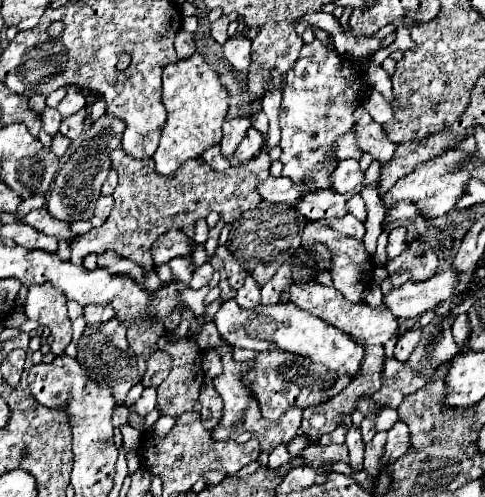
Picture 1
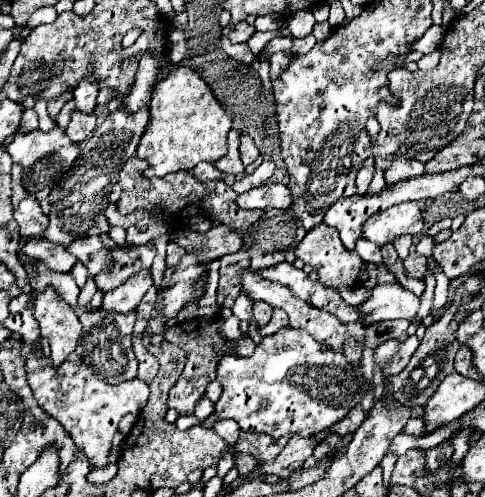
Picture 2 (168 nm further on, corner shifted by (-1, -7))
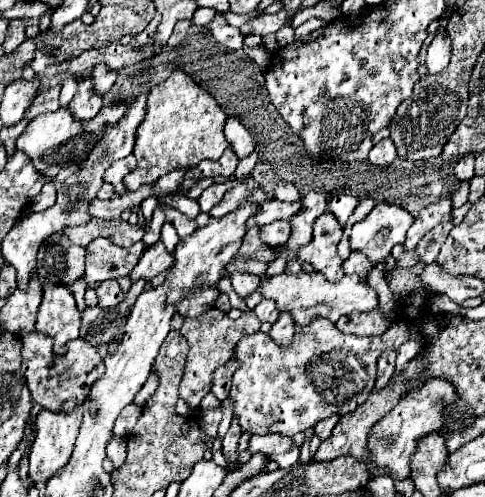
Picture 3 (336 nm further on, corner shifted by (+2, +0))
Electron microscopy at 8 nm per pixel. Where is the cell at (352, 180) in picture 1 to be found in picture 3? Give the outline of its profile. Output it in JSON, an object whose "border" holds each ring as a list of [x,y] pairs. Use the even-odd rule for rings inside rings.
{"border":[[[383,139],[377,145],[373,145],[373,149],[369,151],[369,163],[375,167],[385,167],[389,163],[393,163],[393,159],[397,157],[395,149],[393,149],[393,141]]]}

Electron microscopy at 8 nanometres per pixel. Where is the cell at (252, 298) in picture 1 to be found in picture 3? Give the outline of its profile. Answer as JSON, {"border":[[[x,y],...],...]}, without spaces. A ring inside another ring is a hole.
{"border":[[[261,299],[261,303],[253,311],[259,317],[259,321],[269,321],[271,323],[271,321],[277,321],[277,317],[279,317],[279,309],[277,309],[273,299]]]}

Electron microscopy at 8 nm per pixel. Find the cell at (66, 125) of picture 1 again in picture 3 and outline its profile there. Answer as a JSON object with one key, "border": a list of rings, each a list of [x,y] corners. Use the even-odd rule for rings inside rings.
{"border":[[[87,75],[79,77],[77,93],[69,103],[69,111],[73,113],[73,117],[79,121],[91,121],[99,113],[101,105],[103,105],[103,99],[101,99],[101,95],[93,93]]]}

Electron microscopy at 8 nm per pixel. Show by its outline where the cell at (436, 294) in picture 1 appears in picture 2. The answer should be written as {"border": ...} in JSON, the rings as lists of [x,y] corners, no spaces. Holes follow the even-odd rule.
{"border":[[[398,282],[378,284],[372,288],[372,294],[358,306],[358,312],[364,316],[364,326],[370,326],[380,320],[404,318],[412,320],[418,312],[420,298]]]}

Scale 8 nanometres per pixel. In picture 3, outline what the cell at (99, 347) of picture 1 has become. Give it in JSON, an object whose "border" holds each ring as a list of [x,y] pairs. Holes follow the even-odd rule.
{"border":[[[137,281],[131,285],[129,293],[125,299],[111,307],[111,309],[101,309],[99,305],[95,307],[85,307],[81,313],[81,337],[91,343],[101,357],[107,353],[115,351],[121,337],[123,337],[123,327],[125,327],[125,317],[129,317],[129,309],[133,307],[133,301],[141,295],[145,287],[145,281]]]}

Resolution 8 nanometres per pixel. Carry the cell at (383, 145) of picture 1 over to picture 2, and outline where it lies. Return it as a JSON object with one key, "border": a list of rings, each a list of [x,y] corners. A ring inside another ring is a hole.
{"border":[[[396,158],[392,162],[392,168],[388,168],[386,172],[386,182],[388,184],[396,184],[400,180],[408,180],[408,178],[418,178],[424,176],[424,162],[420,160],[408,160],[408,158]]]}

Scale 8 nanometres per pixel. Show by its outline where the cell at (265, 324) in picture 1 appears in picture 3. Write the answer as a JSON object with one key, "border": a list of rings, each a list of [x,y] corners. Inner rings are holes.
{"border":[[[233,273],[233,275],[231,275],[233,289],[235,289],[235,293],[239,295],[239,299],[243,299],[243,301],[245,301],[253,291],[257,291],[259,281],[261,281],[261,277],[253,277],[253,275],[249,275],[249,273]]]}

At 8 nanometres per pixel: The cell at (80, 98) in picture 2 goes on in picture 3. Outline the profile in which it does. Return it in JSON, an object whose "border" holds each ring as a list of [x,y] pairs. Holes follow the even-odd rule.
{"border":[[[101,63],[91,71],[89,79],[91,79],[93,91],[99,93],[99,95],[105,95],[111,89],[111,85],[115,83],[115,79],[117,79],[117,71],[113,71],[113,69],[109,69],[107,65]]]}

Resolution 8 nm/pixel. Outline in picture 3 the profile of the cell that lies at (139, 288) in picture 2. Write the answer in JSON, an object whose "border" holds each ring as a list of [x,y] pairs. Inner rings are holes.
{"border":[[[157,241],[155,245],[151,245],[147,249],[147,253],[143,253],[143,257],[135,265],[133,273],[129,275],[129,279],[131,279],[131,283],[135,283],[143,277],[149,283],[153,277],[167,271],[171,265],[173,265],[173,255],[163,247],[161,241]]]}

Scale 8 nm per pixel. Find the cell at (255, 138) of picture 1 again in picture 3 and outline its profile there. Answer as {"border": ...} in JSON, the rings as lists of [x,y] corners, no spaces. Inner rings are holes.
{"border":[[[229,117],[229,119],[227,119],[227,123],[225,123],[225,137],[227,137],[227,141],[231,143],[231,147],[233,147],[233,151],[235,151],[235,155],[237,155],[239,159],[247,157],[247,155],[253,153],[253,149],[255,149],[253,137],[249,135],[249,131],[247,131],[247,129],[239,123],[239,119],[235,119],[235,117]]]}

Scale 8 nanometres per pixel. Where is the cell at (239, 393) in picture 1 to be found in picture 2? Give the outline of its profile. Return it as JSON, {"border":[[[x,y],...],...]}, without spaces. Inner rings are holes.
{"border":[[[240,432],[240,438],[236,442],[236,450],[240,454],[250,454],[254,456],[258,462],[272,462],[282,448],[288,444],[288,436],[280,438],[274,442],[272,436],[266,434],[256,434],[256,432]]]}

